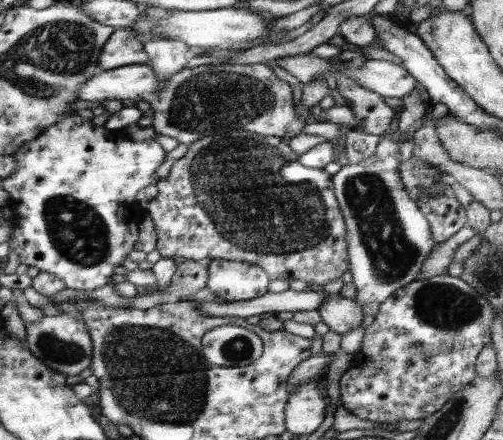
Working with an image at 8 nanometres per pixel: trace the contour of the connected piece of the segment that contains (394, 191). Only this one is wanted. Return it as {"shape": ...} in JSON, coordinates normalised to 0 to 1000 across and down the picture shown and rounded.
{"shape":[[[837,195],[823,209],[805,218],[801,230],[805,245],[791,259],[787,314],[757,311],[748,336],[750,364],[738,373],[682,375],[678,384],[658,402],[662,432],[672,455],[678,486],[688,505],[692,555],[692,611],[704,632],[702,645],[710,652],[704,686],[714,695],[726,695],[736,686],[755,686],[777,677],[777,670],[833,632],[843,591],[857,577],[867,557],[859,534],[855,505],[833,473],[825,455],[817,455],[807,425],[791,398],[793,357],[799,355],[795,330],[813,318],[813,295],[825,277],[833,277],[849,257],[845,223],[837,220]]]}

